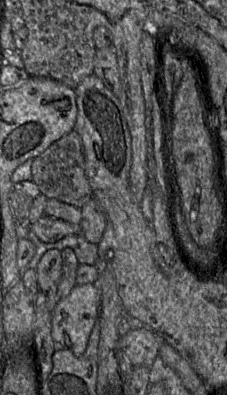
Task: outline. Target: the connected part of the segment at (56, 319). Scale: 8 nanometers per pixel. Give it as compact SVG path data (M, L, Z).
M94 283L75 285L67 296L60 299L52 310L51 335L56 349L69 349L81 355L88 343L92 328L100 312L100 291Z

